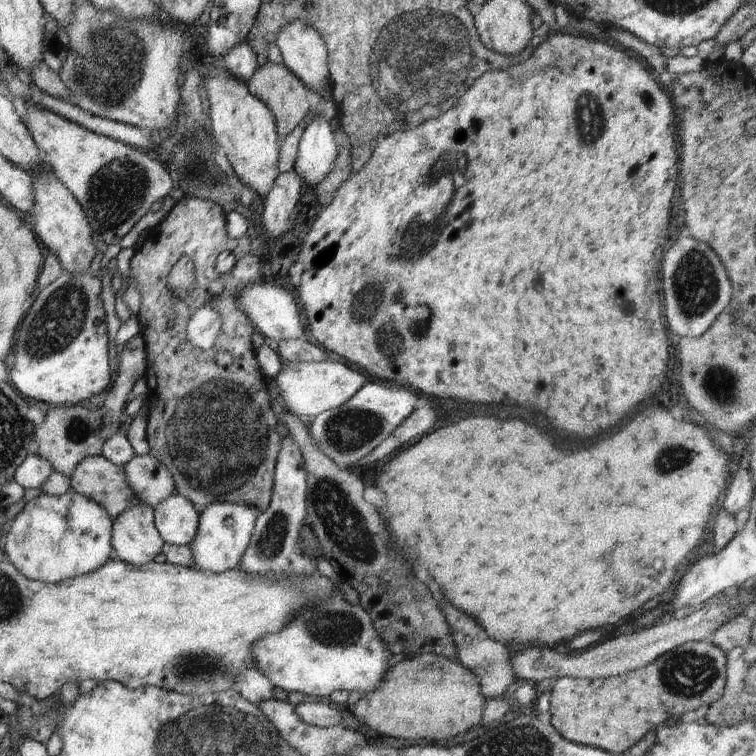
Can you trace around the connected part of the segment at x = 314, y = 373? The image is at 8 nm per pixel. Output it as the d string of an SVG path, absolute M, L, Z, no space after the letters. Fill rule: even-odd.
M327 359L318 363L290 363L276 377L285 408L294 415L319 416L322 412L340 407L356 395L366 384L366 376L348 364Z

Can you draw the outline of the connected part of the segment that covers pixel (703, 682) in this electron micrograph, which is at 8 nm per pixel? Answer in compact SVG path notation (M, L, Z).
M705 641L687 642L650 662L648 666L610 678L570 678L560 677L554 682L550 692L550 715L552 726L566 740L587 747L604 749L618 755L628 751L646 732L667 722L672 716L682 716L684 712L696 710L700 706L712 706L722 698L726 688L726 655L712 643Z

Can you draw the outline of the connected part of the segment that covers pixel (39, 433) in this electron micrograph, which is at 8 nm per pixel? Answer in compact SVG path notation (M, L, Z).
M138 334L120 348L120 371L112 389L108 390L104 407L88 410L84 406L58 406L46 412L44 422L36 426L34 437L38 444L37 456L48 460L55 471L70 477L77 465L86 458L101 456L104 444L118 433L121 415L132 396L133 385L145 375L147 357L142 336Z

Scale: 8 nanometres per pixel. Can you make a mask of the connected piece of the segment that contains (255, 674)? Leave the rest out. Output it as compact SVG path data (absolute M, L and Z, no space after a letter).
M248 668L236 674L236 682L232 684L232 690L239 692L255 705L274 698L274 688L272 682L257 668Z

